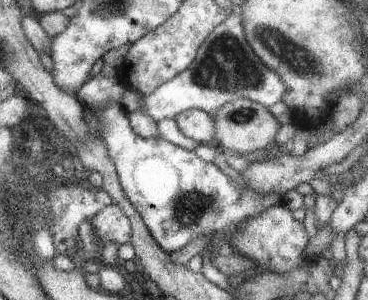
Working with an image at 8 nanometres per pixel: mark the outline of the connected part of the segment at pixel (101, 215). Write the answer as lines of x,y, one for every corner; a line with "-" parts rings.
116,204
104,206
89,219
89,222
100,245
106,241
115,242
118,245
128,243
130,235
128,218

